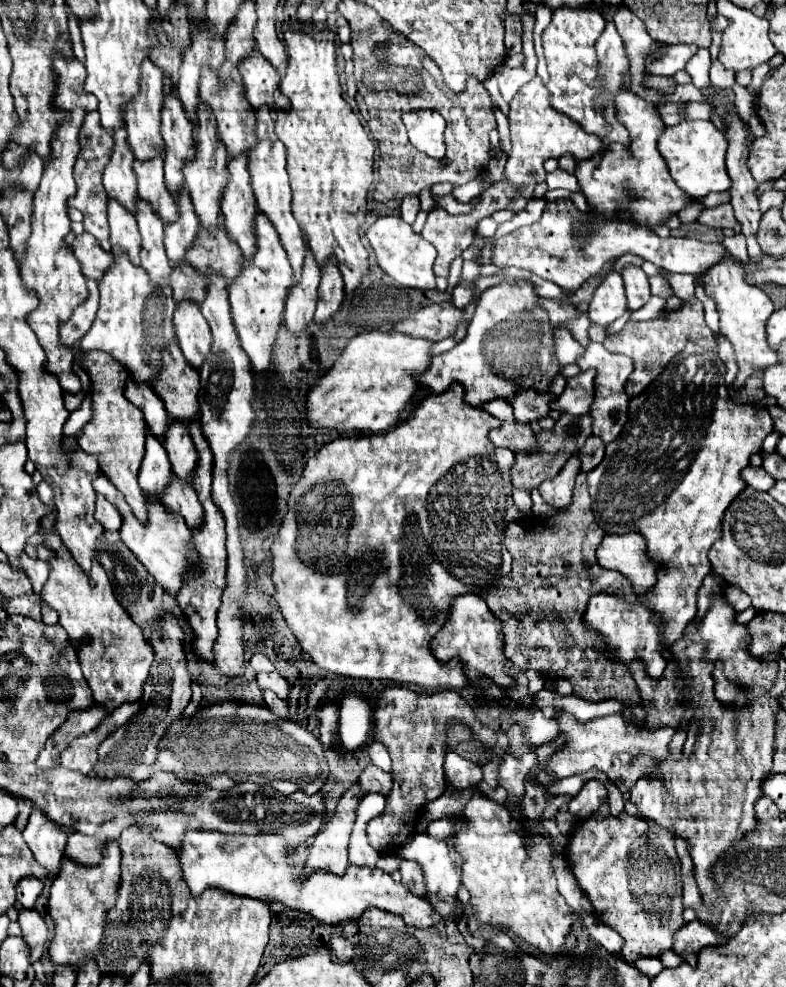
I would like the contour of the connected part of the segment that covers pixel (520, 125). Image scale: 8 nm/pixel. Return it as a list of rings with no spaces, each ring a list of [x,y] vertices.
[[[539,77],[529,81],[520,88],[521,95],[513,97],[511,111],[509,111],[509,123],[511,123],[511,151],[507,165],[509,171],[525,171],[529,179],[529,195],[533,195],[533,189],[537,183],[545,181],[545,169],[543,163],[549,157],[561,157],[563,153],[571,153],[577,161],[591,159],[593,155],[607,149],[607,143],[597,137],[589,135],[581,129],[579,123],[569,119],[567,115],[555,111],[549,107],[549,91],[541,83]]]

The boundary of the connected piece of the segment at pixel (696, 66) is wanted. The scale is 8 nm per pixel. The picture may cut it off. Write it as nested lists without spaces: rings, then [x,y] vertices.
[[[697,49],[697,55],[693,55],[693,59],[689,59],[685,71],[691,75],[693,85],[699,89],[705,89],[711,85],[709,81],[709,67],[711,67],[711,57],[709,57],[709,49]]]

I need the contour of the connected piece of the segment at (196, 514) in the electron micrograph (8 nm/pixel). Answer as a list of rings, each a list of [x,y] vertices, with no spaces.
[[[173,477],[171,483],[165,487],[165,491],[161,493],[159,499],[169,509],[181,513],[191,529],[195,529],[201,523],[201,519],[203,519],[203,507],[201,507],[201,503],[197,499],[195,489],[189,487],[189,483],[181,483],[181,479]]]

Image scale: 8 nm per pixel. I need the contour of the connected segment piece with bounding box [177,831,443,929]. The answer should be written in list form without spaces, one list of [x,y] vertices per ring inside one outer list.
[[[187,831],[185,839],[183,839],[183,847],[177,849],[177,855],[179,855],[179,863],[183,867],[187,885],[195,897],[201,895],[201,891],[207,887],[219,887],[219,889],[225,889],[225,891],[235,893],[235,895],[245,895],[245,897],[263,899],[263,901],[271,901],[271,903],[273,901],[285,903],[289,907],[307,911],[315,919],[319,919],[321,923],[329,923],[329,925],[337,925],[341,921],[357,921],[367,907],[379,907],[383,911],[399,915],[411,927],[425,929],[425,927],[437,927],[441,923],[441,929],[443,929],[441,915],[437,915],[437,911],[433,911],[433,905],[425,897],[413,895],[401,883],[395,883],[391,879],[391,875],[381,871],[381,869],[349,865],[347,873],[343,877],[337,877],[337,875],[327,873],[327,871],[317,871],[303,883],[299,879],[299,869],[291,865],[291,857],[285,851],[285,839],[277,833],[275,835],[273,833],[225,835],[225,833],[217,833],[217,831]]]

